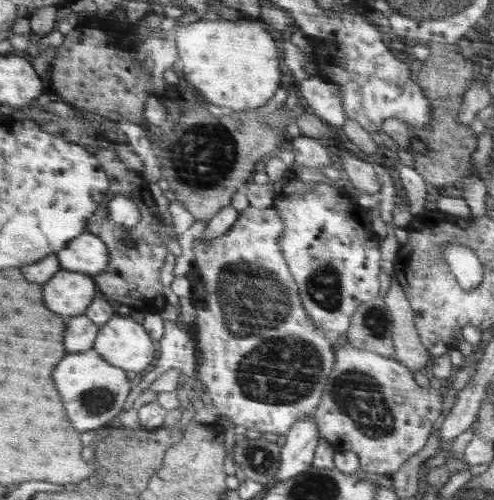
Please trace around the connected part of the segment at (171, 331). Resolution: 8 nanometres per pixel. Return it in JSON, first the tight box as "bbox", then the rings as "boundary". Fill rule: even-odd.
{"bbox":[123,320,196,412],"boundary":[[[164,320],[164,333],[159,341],[159,358],[156,358],[153,364],[153,370],[148,374],[142,374],[139,376],[135,388],[131,391],[131,396],[129,396],[129,402],[127,402],[127,408],[123,408],[123,412],[129,410],[134,406],[134,401],[143,393],[147,391],[147,388],[151,383],[165,371],[171,369],[179,369],[181,373],[195,378],[196,371],[196,342],[190,337],[187,331],[183,331],[175,321]]]}

